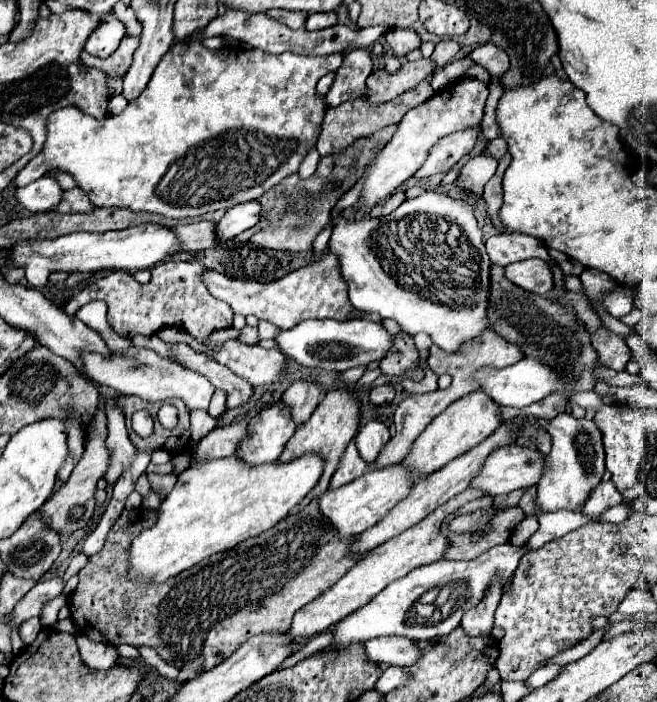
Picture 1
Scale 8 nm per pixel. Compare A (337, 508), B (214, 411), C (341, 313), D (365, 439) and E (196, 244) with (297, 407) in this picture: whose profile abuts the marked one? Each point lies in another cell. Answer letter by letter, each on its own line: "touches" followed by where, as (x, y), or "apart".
A: apart
B: apart
C: apart
D: apart
E: apart

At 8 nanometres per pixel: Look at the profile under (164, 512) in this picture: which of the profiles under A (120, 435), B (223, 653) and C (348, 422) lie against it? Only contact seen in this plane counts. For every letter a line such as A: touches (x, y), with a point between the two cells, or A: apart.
A: apart
B: touches (127, 557)
C: touches (317, 479)

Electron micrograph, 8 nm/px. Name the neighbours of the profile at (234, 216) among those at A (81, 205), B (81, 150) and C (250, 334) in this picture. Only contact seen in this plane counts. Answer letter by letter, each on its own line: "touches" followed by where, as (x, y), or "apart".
A: apart
B: touches (240, 204)
C: apart

